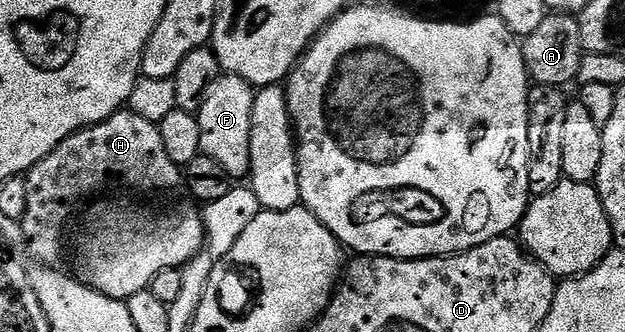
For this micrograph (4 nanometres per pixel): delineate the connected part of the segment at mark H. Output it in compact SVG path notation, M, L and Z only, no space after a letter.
M126 107L63 139L63 143L59 143L59 147L55 147L51 155L39 159L39 163L29 168L24 178L27 183L27 211L20 221L23 245L29 248L34 262L53 267L58 264L61 248L65 245L65 224L80 201L85 201L92 193L101 193L112 185L122 185L125 189L142 189L145 193L153 193L156 189L173 189L182 184L183 169L182 166L171 163L171 158L167 156L160 124L151 119L143 119L143 115L135 115L132 109Z

